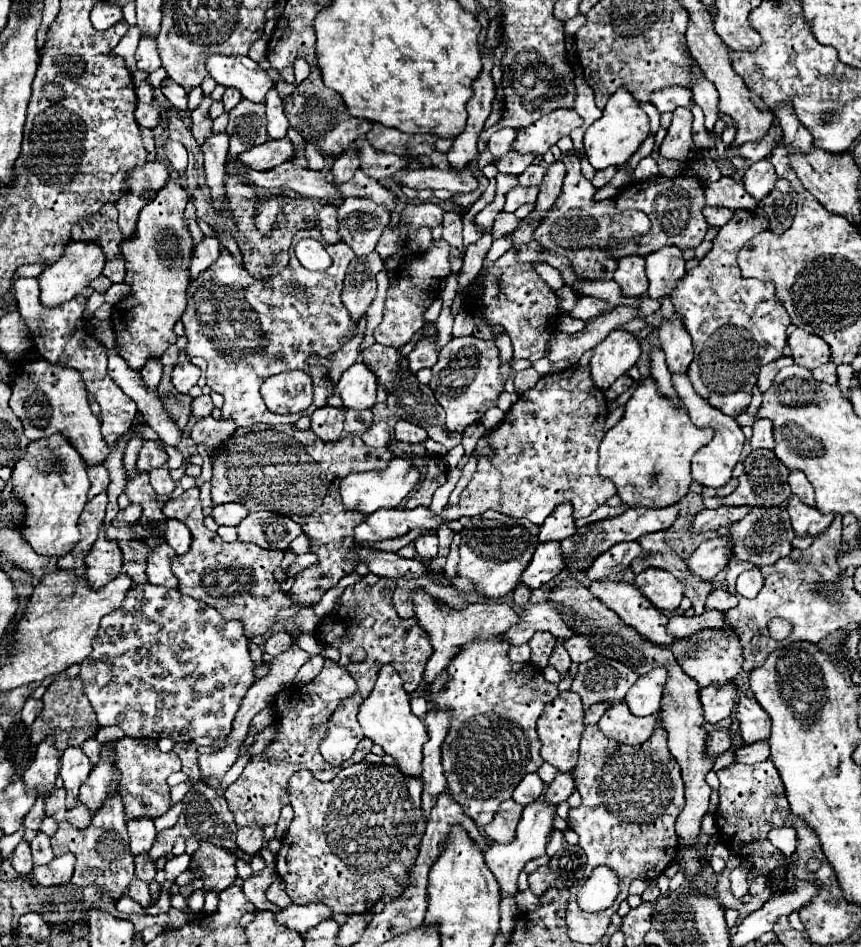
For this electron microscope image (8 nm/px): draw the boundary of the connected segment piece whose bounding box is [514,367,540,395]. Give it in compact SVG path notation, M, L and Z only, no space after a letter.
M530 367L530 369L526 369L526 371L520 371L520 373L516 373L516 391L522 395L524 391L528 391L530 387L534 387L536 385L536 381L540 379L540 375Z

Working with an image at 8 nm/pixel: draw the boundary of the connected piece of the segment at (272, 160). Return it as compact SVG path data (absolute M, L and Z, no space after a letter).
M288 137L276 139L276 141L270 139L270 141L266 141L258 147L252 147L250 151L240 155L240 163L250 169L256 169L256 171L274 169L290 159L294 159L294 147Z

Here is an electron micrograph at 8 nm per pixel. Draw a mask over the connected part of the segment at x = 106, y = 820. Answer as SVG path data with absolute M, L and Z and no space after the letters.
M112 795L102 805L102 811L96 811L86 831L78 831L68 823L60 823L56 835L52 837L52 849L56 857L68 851L76 855L76 871L70 881L72 885L76 887L94 885L102 889L106 895L110 895L112 899L118 899L124 893L126 883L130 883L130 879L134 877L134 857L130 855L126 839L128 833L126 833L126 817L122 811L122 801L120 795Z

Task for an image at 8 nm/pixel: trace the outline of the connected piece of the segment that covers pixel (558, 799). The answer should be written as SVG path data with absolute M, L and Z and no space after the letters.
M572 771L570 773L558 773L556 779L548 785L548 789L544 793L544 799L550 805L560 805L562 801L566 801L572 795L574 789L576 789L576 785L574 785Z

